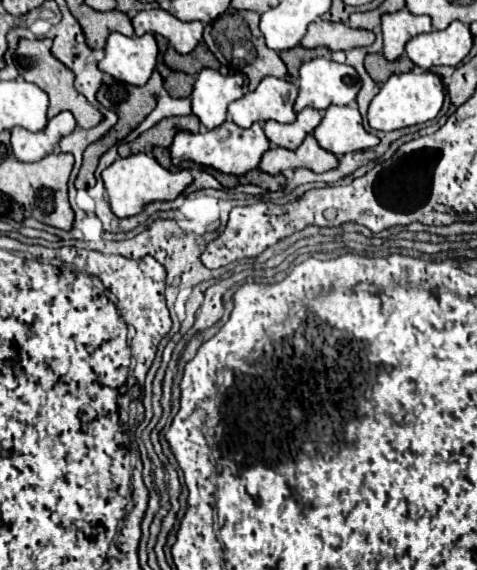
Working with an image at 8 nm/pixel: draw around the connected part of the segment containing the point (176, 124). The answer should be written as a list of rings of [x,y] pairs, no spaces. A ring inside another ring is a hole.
[[[194,114],[190,116],[172,116],[172,118],[164,118],[160,120],[154,128],[146,130],[144,134],[140,134],[134,142],[128,144],[120,144],[118,152],[120,156],[128,156],[128,154],[138,154],[138,152],[150,152],[156,146],[168,148],[174,140],[174,136],[180,130],[188,130],[188,132],[198,132],[200,130],[200,122]],[[126,150],[126,152],[124,152]]]

